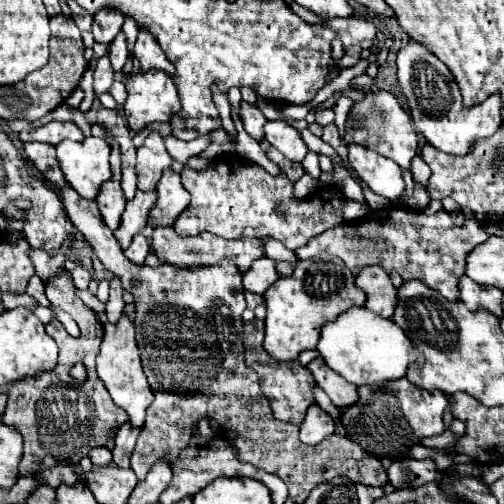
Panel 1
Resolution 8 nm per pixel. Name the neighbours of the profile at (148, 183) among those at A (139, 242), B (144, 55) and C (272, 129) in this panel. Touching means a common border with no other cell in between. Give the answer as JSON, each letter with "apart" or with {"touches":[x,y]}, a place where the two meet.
{"A":"apart","B":"apart","C":"apart"}

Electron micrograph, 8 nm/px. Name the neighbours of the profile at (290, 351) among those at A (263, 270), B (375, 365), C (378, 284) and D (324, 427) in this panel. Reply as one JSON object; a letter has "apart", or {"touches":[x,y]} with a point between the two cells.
{"A":{"touches":[271,285]},"B":{"touches":[334,319]},"C":{"touches":[360,288]},"D":"apart"}

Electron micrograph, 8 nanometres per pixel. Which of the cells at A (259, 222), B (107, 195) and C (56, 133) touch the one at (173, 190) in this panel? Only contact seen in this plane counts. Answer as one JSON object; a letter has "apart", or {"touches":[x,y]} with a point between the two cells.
{"A":{"touches":[189,200]},"B":"apart","C":"apart"}

